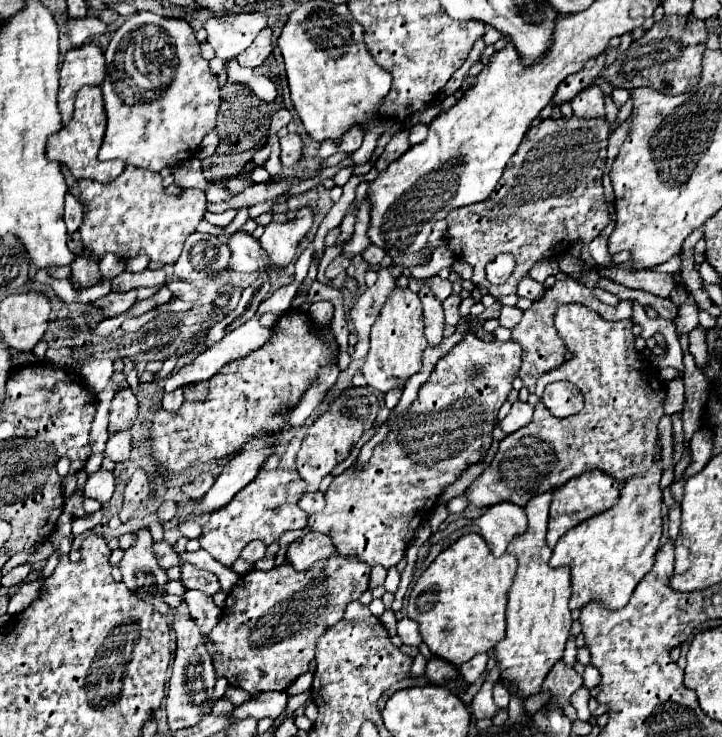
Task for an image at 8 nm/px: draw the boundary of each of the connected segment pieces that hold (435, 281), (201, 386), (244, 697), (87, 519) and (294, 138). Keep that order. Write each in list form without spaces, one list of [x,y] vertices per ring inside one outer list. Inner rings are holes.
[[[435,275],[435,277],[431,277],[431,279],[423,281],[423,283],[433,289],[435,297],[437,297],[439,301],[445,301],[445,299],[453,293],[453,287],[451,287],[451,281],[449,281],[449,279],[441,279],[441,277]]]
[[[189,383],[185,387],[185,401],[205,401],[207,383]]]
[[[231,687],[231,689],[227,689],[227,693],[225,693],[225,697],[227,699],[231,699],[233,701],[233,705],[243,705],[245,701],[251,701],[251,699],[255,699],[255,697],[259,697],[259,693],[245,693],[243,689],[235,689],[235,687]]]
[[[97,511],[97,513],[91,513],[91,515],[85,515],[83,519],[73,519],[73,535],[81,535],[81,533],[87,533],[91,531],[93,527],[97,527],[103,519],[103,513]]]
[[[289,133],[281,137],[281,163],[283,167],[293,167],[303,157],[301,137],[297,133]]]

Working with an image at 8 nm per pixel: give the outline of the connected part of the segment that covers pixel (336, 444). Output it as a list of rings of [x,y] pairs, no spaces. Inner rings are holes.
[[[351,387],[343,391],[341,397],[331,405],[331,409],[307,429],[305,441],[297,455],[297,471],[301,479],[309,485],[309,491],[317,491],[323,477],[331,475],[333,467],[353,453],[361,435],[373,427],[377,409],[379,409],[377,397],[367,387]]]

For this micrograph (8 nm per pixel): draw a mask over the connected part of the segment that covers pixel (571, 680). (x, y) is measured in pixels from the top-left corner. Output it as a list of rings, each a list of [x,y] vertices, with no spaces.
[[[559,661],[557,665],[553,665],[549,675],[545,677],[543,691],[551,691],[553,701],[559,701],[559,705],[563,707],[565,703],[569,703],[569,697],[581,685],[583,685],[583,677],[575,669],[567,667],[563,661]]]

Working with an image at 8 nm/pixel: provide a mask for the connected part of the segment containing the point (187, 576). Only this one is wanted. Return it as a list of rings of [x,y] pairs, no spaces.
[[[185,563],[183,569],[181,569],[181,583],[187,589],[199,589],[199,591],[205,591],[207,595],[215,595],[221,589],[219,579],[213,573],[197,569],[189,563]]]

